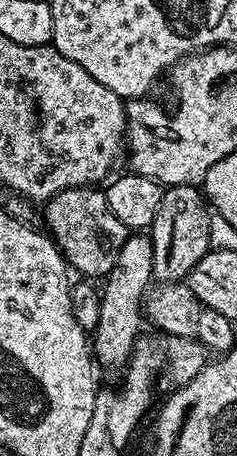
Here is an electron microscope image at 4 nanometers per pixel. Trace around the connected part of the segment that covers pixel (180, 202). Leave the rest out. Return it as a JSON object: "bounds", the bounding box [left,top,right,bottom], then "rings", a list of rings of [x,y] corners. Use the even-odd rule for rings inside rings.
{"bounds":[150,186,210,284],"rings":[[[170,186],[164,190],[150,227],[154,248],[153,279],[160,284],[180,284],[210,247],[210,206],[195,186]]]}

